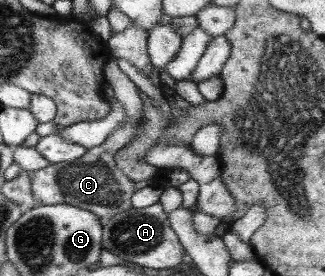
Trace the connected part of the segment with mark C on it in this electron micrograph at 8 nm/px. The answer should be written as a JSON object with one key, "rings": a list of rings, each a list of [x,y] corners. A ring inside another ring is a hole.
{"rings":[[[110,58],[104,65],[105,80],[111,84],[115,98],[122,105],[126,113],[126,122],[115,130],[106,142],[87,149],[86,154],[74,162],[50,163],[50,166],[30,173],[31,189],[34,198],[42,205],[70,204],[84,210],[92,211],[102,221],[115,214],[126,212],[132,207],[132,195],[135,188],[133,180],[128,178],[115,163],[115,154],[125,146],[131,144],[141,129],[143,119],[143,102],[137,86],[118,66],[117,60]]]}

